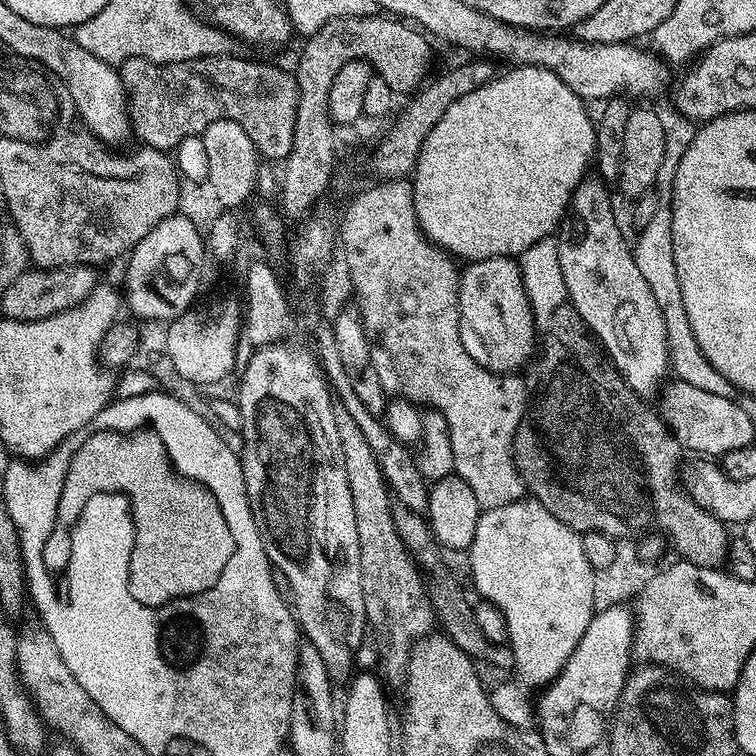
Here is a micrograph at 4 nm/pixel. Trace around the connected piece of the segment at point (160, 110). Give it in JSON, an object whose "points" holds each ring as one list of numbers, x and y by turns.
{"points":[[237,54,199,57,196,60,156,64,142,57,131,57,119,65,120,81,128,95,128,110,132,117,132,130,140,142,154,142,161,150,174,150,183,139,199,136,215,120,238,122,250,134,256,151,265,161,283,162,290,154,294,142,294,114,298,110,296,77,284,68,272,64,259,64,256,60,243,60]]}

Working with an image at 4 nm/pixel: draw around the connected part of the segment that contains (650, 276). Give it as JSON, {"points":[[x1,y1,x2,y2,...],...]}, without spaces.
{"points":[[661,202,650,224,640,230,636,238,634,255,640,263,642,278,646,278,650,291,654,293,654,298,658,302,658,310,662,310,662,322,666,322,668,361,675,379,690,383,695,389,706,390,707,393,731,397,734,392,732,383,726,378,722,378,720,371,714,366,710,366,710,362,702,354,702,350,694,338,690,318,686,318,686,306,682,306,682,288,678,286,678,268,674,266,671,207,667,203]]}

